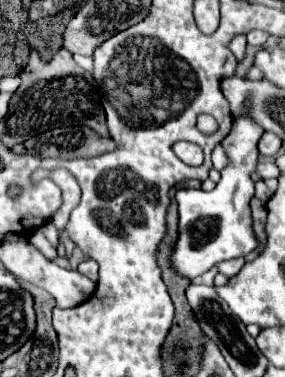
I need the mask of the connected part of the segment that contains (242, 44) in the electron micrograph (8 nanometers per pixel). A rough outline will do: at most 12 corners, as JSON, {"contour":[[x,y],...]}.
{"contour":[[234,36],[230,50],[238,60],[244,58],[246,36]]}

